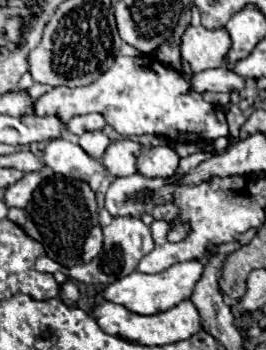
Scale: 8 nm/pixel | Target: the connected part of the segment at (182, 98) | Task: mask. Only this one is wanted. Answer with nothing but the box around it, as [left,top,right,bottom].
[31,56,229,142]

